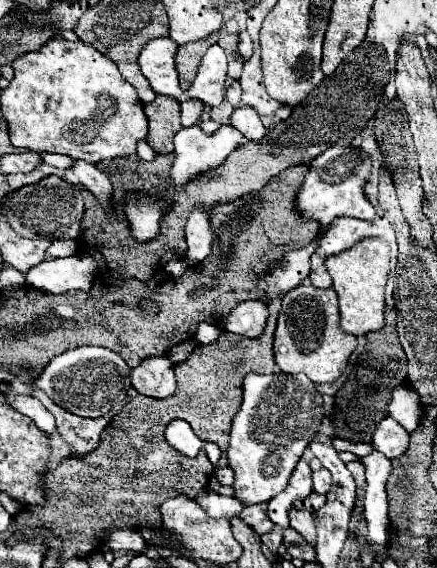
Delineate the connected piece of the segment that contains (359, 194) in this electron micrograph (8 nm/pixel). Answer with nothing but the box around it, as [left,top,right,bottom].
[295,147,375,227]

